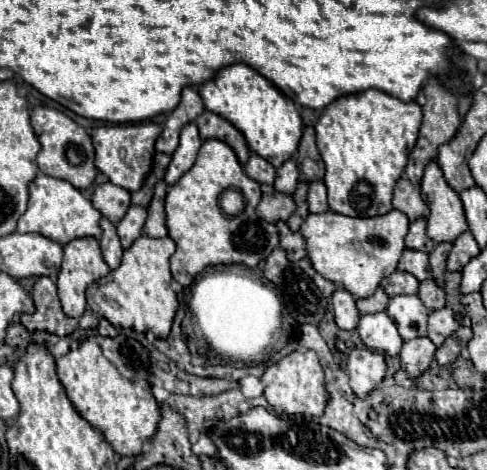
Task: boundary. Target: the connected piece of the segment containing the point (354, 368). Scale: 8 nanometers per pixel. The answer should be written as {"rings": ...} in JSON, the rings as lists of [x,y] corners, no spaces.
{"rings":[[[353,349],[347,361],[347,375],[353,393],[359,399],[367,399],[369,393],[381,385],[385,377],[385,357],[371,349]]]}

